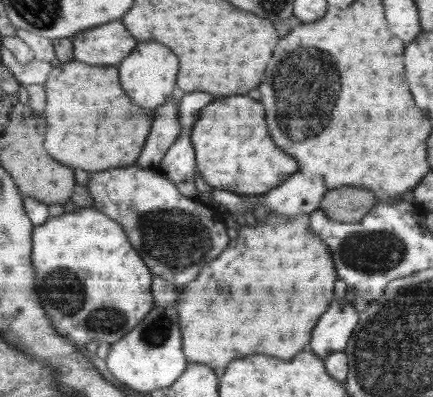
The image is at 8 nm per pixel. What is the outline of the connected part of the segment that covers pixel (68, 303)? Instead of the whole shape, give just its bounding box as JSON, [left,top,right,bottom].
[32,207,154,347]

